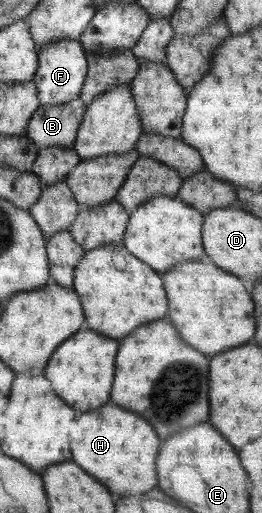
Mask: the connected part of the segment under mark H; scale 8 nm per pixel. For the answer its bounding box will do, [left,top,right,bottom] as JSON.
[70,403,160,494]

